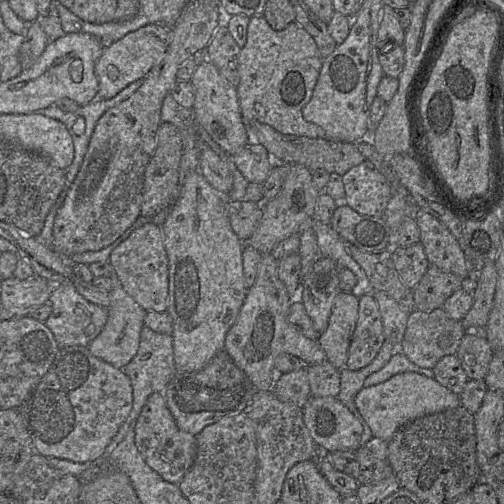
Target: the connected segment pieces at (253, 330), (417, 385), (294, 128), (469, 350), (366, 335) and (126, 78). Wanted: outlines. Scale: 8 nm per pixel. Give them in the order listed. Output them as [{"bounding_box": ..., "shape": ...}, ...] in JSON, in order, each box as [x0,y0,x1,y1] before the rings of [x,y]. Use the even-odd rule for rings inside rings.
[{"bounding_box":[224,254,326,391],"shape":[[[271,254],[261,255],[255,282],[248,289],[237,319],[227,332],[224,342],[226,353],[258,391],[272,391],[276,376],[274,360],[280,354],[291,354],[305,365],[326,361],[317,340],[305,337],[288,322],[289,307],[296,298],[289,296],[278,277],[277,266],[278,261]]]},{"bounding_box":[355,373,460,441],"shape":[[[399,373],[388,380],[363,387],[355,397],[355,405],[374,437],[388,441],[407,422],[460,405],[459,395],[451,392],[434,377],[418,373]]]},{"bounding_box":[236,15,326,138],"shape":[[[263,15],[250,17],[247,40],[238,56],[239,83],[236,92],[243,120],[267,124],[282,134],[326,138],[318,125],[303,118],[302,109],[309,102],[323,63],[323,59],[313,37],[296,21],[282,30],[274,30]]]},{"bounding_box":[456,331,493,379],"shape":[[[466,331],[456,352],[463,370],[468,379],[484,379],[493,349],[489,345],[482,331]]]},{"bounding_box":[346,294,384,370],"shape":[[[372,294],[358,298],[357,323],[349,344],[346,368],[357,370],[368,365],[384,342],[381,315]]]},{"bounding_box":[95,24,171,100],"shape":[[[148,24],[111,43],[106,43],[101,56],[95,63],[98,79],[98,99],[107,100],[138,79],[144,79],[149,71],[165,54],[171,41],[171,26]]]}]

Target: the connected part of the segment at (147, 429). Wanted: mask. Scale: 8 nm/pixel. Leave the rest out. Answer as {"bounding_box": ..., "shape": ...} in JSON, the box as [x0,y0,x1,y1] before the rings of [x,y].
{"bounding_box":[135,392,197,484],"shape":[[[161,392],[148,397],[137,418],[135,444],[147,465],[165,481],[175,484],[181,481],[194,463],[197,449],[196,437],[177,426]]]}

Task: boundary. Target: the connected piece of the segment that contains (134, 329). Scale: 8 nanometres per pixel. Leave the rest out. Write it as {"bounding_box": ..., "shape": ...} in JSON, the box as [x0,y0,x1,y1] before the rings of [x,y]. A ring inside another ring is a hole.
{"bounding_box":[87,276,147,369],"shape":[[[114,276],[110,300],[110,306],[107,308],[107,322],[100,334],[87,347],[93,356],[121,369],[132,360],[138,351],[140,333],[145,326],[144,319],[147,311],[123,289]]]}

